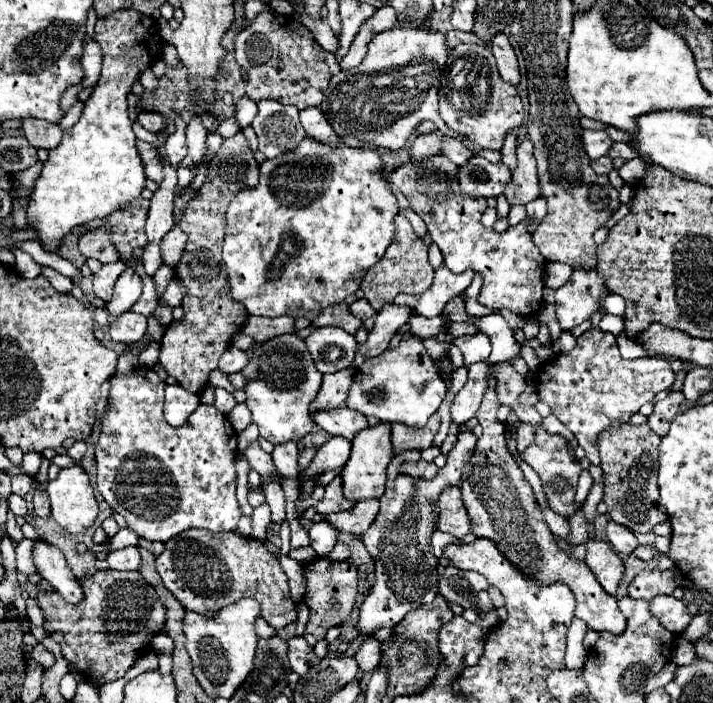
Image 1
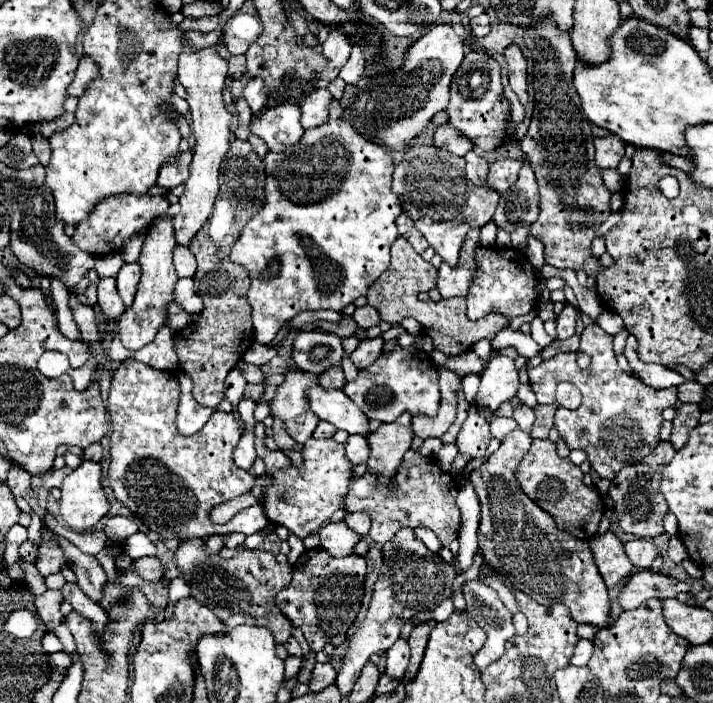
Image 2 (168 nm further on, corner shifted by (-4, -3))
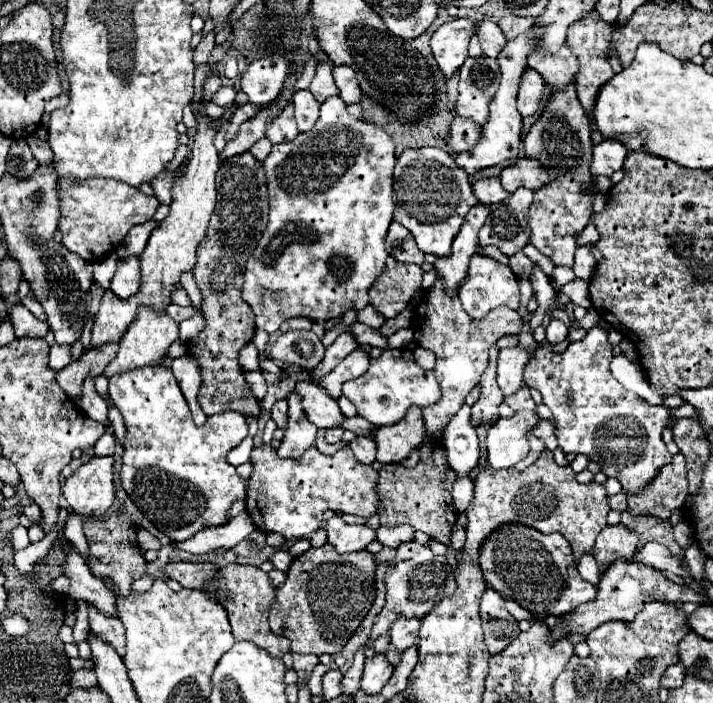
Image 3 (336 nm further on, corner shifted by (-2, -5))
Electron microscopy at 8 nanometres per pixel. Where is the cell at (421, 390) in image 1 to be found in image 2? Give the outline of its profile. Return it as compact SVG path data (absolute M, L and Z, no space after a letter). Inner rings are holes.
M416 346L410 348L394 348L392 352L384 352L372 366L358 372L354 382L348 382L344 394L358 404L358 408L374 420L394 422L400 414L408 412L412 416L436 416L440 404L440 384L438 370L428 362L428 356L420 352Z

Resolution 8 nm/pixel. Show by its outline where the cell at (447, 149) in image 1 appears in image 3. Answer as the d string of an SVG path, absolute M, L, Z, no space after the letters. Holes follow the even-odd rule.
M484 178L484 180L478 180L472 188L474 188L476 198L482 204L498 204L498 202L504 202L510 196L510 192L506 192L502 188L500 178Z

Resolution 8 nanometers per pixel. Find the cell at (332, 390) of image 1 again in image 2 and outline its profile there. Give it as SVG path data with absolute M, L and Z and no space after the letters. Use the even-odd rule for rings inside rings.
M332 366L328 368L328 372L320 374L320 386L322 388L344 388L346 386L346 378L340 366Z

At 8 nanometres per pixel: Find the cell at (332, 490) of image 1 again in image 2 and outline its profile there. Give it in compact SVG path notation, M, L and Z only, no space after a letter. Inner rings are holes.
M408 452L404 456L398 474L394 476L396 490L388 490L388 486L378 486L376 476L366 472L364 476L352 478L348 486L348 496L344 496L344 510L346 512L368 512L372 518L370 538L374 542L384 544L390 540L400 528L430 528L436 532L440 542L448 546L452 540L458 538L460 528L460 508L456 506L458 484L450 472L444 472L434 458L426 458L418 452Z

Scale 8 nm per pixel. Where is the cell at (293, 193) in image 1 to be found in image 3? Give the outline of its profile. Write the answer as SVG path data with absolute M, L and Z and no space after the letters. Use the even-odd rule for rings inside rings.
M340 96L328 98L320 106L320 118L314 124L310 132L298 134L294 142L286 144L276 144L270 152L270 156L264 160L266 168L266 178L268 178L268 196L270 196L270 216L268 216L268 228L264 230L254 254L246 262L246 272L244 272L244 286L242 286L242 298L244 302L250 304L250 308L256 314L256 326L266 330L268 334L274 334L280 324L288 318L294 316L304 316L310 320L330 320L330 318L342 318L346 310L362 310L370 298L368 298L368 288L372 282L382 274L384 270L384 260L388 256L384 248L384 238L388 232L388 226L392 222L392 210L394 210L394 198L392 198L392 172L394 172L396 156L394 156L394 142L392 138L376 124L352 118L346 110L346 104L342 102Z

